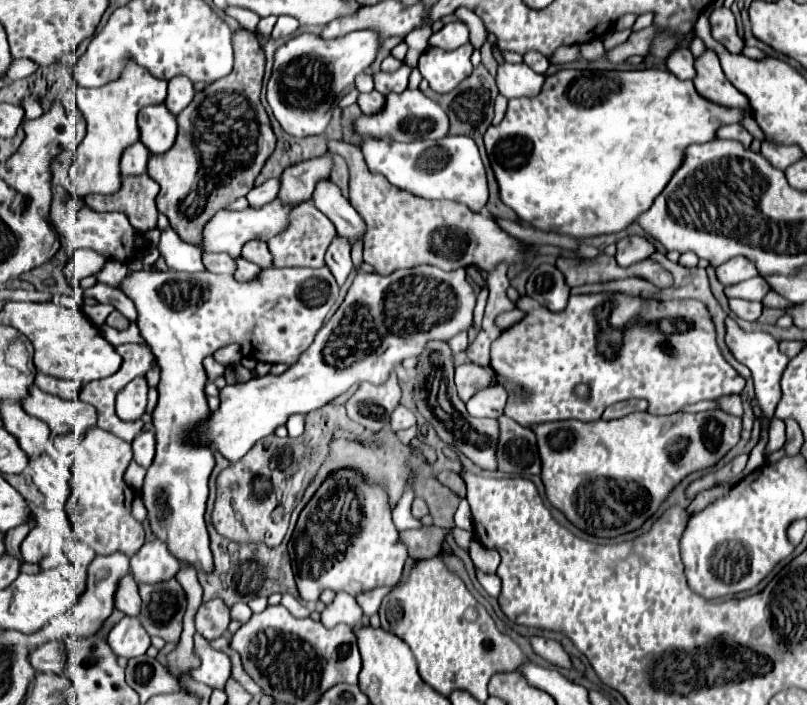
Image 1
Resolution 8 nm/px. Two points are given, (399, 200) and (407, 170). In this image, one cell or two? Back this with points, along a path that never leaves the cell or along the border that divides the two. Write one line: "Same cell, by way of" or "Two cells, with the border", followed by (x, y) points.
Two cells, with the border (368, 166), (372, 173), (383, 175), (398, 189), (403, 189), (408, 191), (408, 193), (413, 193), (418, 197), (429, 200), (441, 200)

